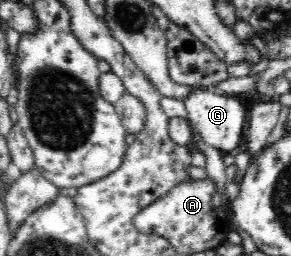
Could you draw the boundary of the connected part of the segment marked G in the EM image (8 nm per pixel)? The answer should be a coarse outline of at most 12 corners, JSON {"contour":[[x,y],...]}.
{"contour":[[195,87],[184,100],[202,140],[235,153],[247,114],[231,94]]}

